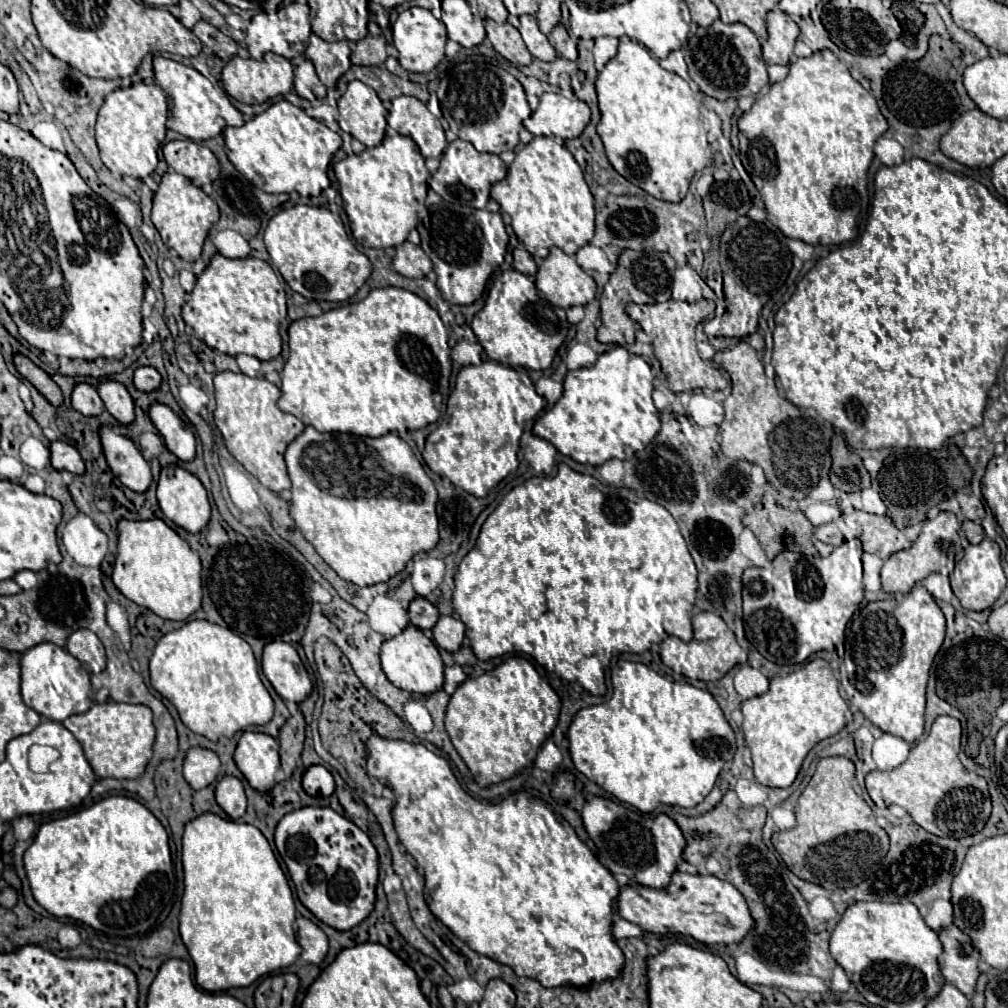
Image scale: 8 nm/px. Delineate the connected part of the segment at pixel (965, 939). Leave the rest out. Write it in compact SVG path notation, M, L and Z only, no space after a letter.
M956 925L942 927L938 931L938 939L944 947L942 955L938 957L940 973L948 983L958 987L966 997L972 997L976 989L976 979L980 975L978 971L980 953L972 945L970 937L962 933Z

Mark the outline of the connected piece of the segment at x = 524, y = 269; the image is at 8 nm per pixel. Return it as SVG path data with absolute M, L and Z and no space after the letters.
M522 247L514 249L514 269L524 275L530 275L530 277L536 275L536 263L534 263L532 255Z

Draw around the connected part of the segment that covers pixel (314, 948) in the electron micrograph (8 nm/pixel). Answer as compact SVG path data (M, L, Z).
M302 915L296 917L294 931L296 931L298 945L302 947L300 957L306 963L316 963L316 965L322 963L322 959L328 953L328 937L326 937L326 933L318 925L314 925L312 921L304 919Z

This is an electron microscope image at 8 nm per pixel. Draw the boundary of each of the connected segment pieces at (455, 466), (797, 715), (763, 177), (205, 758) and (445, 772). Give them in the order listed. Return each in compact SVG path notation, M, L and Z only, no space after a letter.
M484 361L482 365L474 367L462 367L456 375L455 386L447 401L447 411L441 420L438 429L434 429L426 437L426 449L422 453L426 465L438 473L440 477L446 477L452 485L468 491L476 497L486 497L490 489L494 489L508 473L518 469L518 441L522 435L522 429L526 421L540 415L546 401L534 391L532 381L524 381L520 373L508 365L496 363L496 361Z
M812 659L786 677L772 677L770 689L764 695L742 703L742 715L742 731L752 753L754 777L768 787L790 787L808 751L853 721L847 702L840 697L838 681L824 659Z
M830 49L816 51L810 57L796 59L788 65L766 65L769 82L772 83L770 91L764 97L758 97L748 113L742 113L738 119L738 139L742 165L766 205L768 221L786 237L800 239L810 245L852 241L856 237L858 215L862 207L868 207L866 179L874 157L872 149L876 139L886 133L888 123L878 111L874 95L850 75L846 63L842 63Z
M194 747L184 759L184 779L192 789L204 789L216 781L220 773L220 759L214 751Z
M372 735L368 739L368 743L366 743L366 753L368 753L368 761L366 761L368 775L372 775L372 777L386 775L388 787L396 795L394 809L392 809L394 829L398 833L400 843L406 847L406 853L410 853L416 859L418 867L424 873L424 881L426 881L426 885L424 885L424 899L426 899L430 911L456 937L466 941L468 947L472 947L476 953L488 955L490 959L512 967L518 977L532 977L532 979L536 979L544 987L562 987L562 985L586 987L586 985L590 985L594 981L602 983L606 979L618 977L618 973L622 971L622 965L624 965L624 955L618 949L618 945L614 943L614 937L612 937L610 929L612 929L612 905L614 905L618 893L620 893L620 887L614 881L612 873L606 867L602 867L598 863L598 859L592 855L592 851L578 839L576 831L570 827L570 823L566 819L556 815L542 799L524 791L512 792L504 801L500 801L496 805L482 803L482 801L470 797L460 787L460 783L458 783L450 763L444 757L428 751L422 743L408 743L408 741L400 741L400 739L384 739L380 735Z

